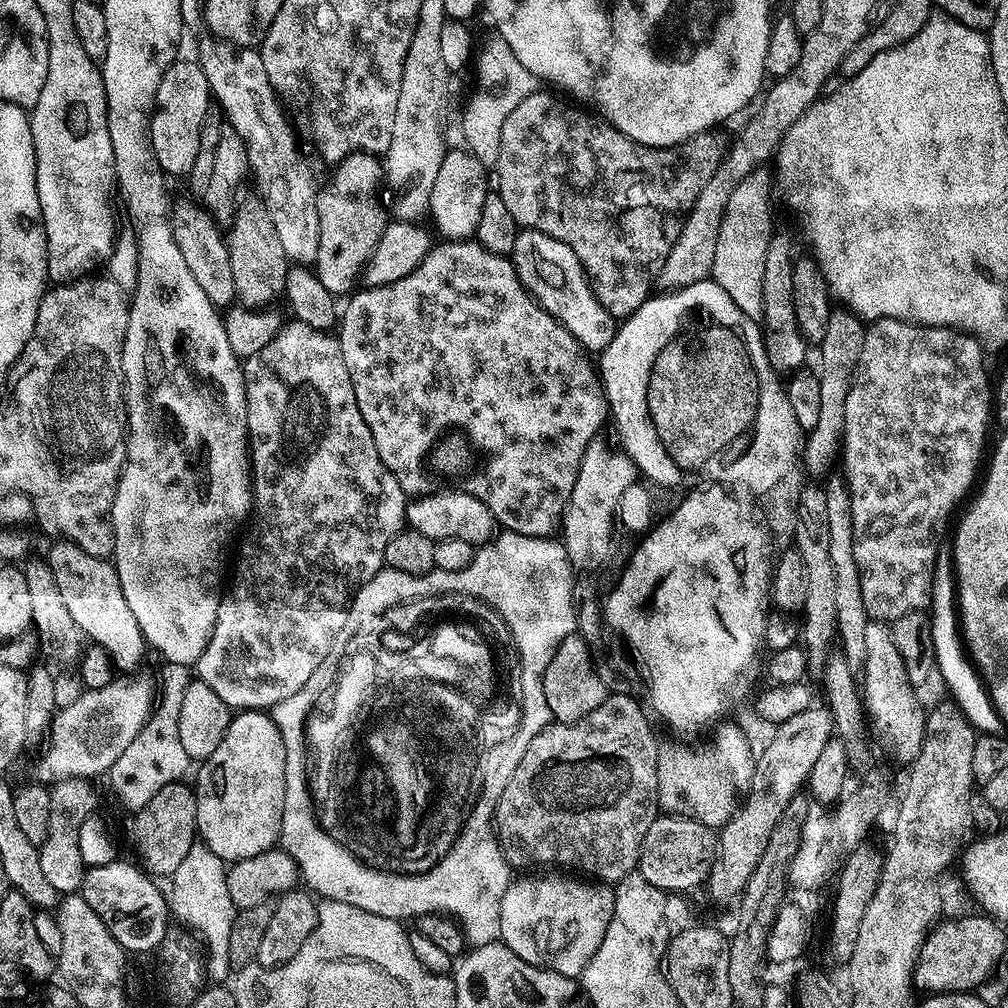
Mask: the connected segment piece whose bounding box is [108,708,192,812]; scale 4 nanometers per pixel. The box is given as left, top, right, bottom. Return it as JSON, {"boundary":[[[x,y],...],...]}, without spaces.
{"boundary":[[[176,708],[176,716],[150,715],[130,746],[110,768],[108,773],[110,784],[119,800],[130,809],[130,812],[143,809],[163,786],[179,783],[184,778],[183,775],[192,767],[192,761],[183,749],[178,733],[181,710],[182,708]]]}

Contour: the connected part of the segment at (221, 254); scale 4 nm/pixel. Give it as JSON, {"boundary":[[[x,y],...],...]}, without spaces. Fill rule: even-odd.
{"boundary":[[[184,198],[173,205],[170,212],[175,234],[175,242],[182,252],[182,258],[190,269],[190,274],[197,279],[198,286],[205,291],[212,304],[228,306],[235,299],[233,274],[227,241],[219,232],[213,218],[196,203]]]}

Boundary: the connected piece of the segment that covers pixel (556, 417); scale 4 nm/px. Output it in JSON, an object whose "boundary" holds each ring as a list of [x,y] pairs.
{"boundary":[[[453,240],[453,241],[451,241],[451,242],[440,242],[440,243],[437,243],[437,244],[436,244],[436,245],[435,245],[435,246],[433,246],[433,248],[432,248],[432,249],[430,249],[430,250],[429,250],[429,251],[428,251],[428,253],[427,253],[427,254],[426,254],[426,258],[425,258],[425,259],[424,259],[424,260],[423,260],[423,261],[422,261],[422,263],[420,263],[420,265],[418,265],[418,267],[417,267],[417,268],[416,268],[416,269],[415,269],[415,270],[414,270],[414,271],[412,271],[412,272],[411,272],[411,273],[410,273],[410,274],[406,274],[406,278],[402,278],[402,279],[401,279],[401,280],[399,280],[399,281],[398,281],[398,282],[394,282],[394,283],[393,283],[393,284],[387,284],[387,285],[386,285],[386,286],[378,286],[378,287],[377,287],[377,288],[366,288],[366,287],[361,287],[361,288],[360,288],[360,289],[359,289],[359,290],[356,290],[356,291],[353,291],[353,292],[352,292],[352,293],[351,293],[351,295],[349,295],[349,296],[348,296],[348,297],[347,297],[347,300],[346,300],[346,303],[348,303],[348,305],[346,305],[346,306],[345,306],[345,308],[344,308],[344,306],[343,306],[343,308],[342,308],[342,315],[341,315],[341,316],[340,316],[340,317],[339,317],[339,320],[338,320],[338,339],[339,339],[339,342],[340,342],[340,349],[341,349],[341,350],[342,350],[342,362],[346,362],[346,370],[347,370],[347,371],[348,371],[348,373],[349,373],[349,374],[350,374],[350,382],[351,382],[351,383],[352,383],[352,385],[353,385],[353,386],[354,386],[354,398],[355,398],[355,399],[356,399],[356,401],[357,401],[357,402],[358,402],[358,410],[362,410],[362,418],[363,418],[363,419],[364,419],[364,421],[365,421],[365,422],[366,422],[366,426],[370,426],[370,434],[371,434],[371,435],[372,435],[372,437],[373,437],[373,438],[374,438],[374,446],[375,446],[375,447],[376,447],[376,449],[377,449],[377,450],[378,450],[378,458],[382,458],[382,462],[383,462],[383,463],[384,463],[384,465],[386,465],[386,466],[387,466],[387,468],[389,468],[389,470],[391,470],[391,471],[392,471],[392,473],[393,473],[393,474],[394,474],[394,478],[395,478],[395,479],[396,479],[396,481],[397,481],[397,482],[398,482],[398,486],[402,486],[402,490],[403,490],[403,491],[404,491],[404,495],[405,495],[405,497],[408,497],[408,498],[415,498],[415,497],[418,497],[418,496],[429,496],[429,495],[430,495],[430,494],[431,494],[431,493],[432,493],[432,492],[442,492],[442,491],[445,491],[445,489],[447,489],[447,488],[449,488],[449,489],[452,489],[452,490],[455,490],[455,491],[457,491],[457,492],[465,492],[465,493],[466,493],[466,494],[470,494],[470,495],[471,495],[471,496],[473,496],[473,497],[474,497],[474,498],[478,498],[478,499],[479,499],[479,500],[481,500],[481,501],[482,501],[482,503],[483,503],[483,504],[484,504],[484,505],[486,505],[486,506],[487,506],[487,508],[488,508],[488,509],[489,509],[489,510],[490,510],[490,514],[491,514],[491,515],[492,515],[492,516],[493,516],[493,517],[495,517],[495,519],[496,519],[496,522],[497,522],[497,525],[499,525],[499,527],[500,527],[500,528],[501,528],[501,529],[504,529],[504,530],[507,530],[507,531],[509,531],[509,532],[517,532],[517,533],[518,533],[518,534],[522,534],[522,535],[523,535],[523,536],[543,536],[543,537],[545,537],[545,538],[548,538],[548,537],[551,537],[551,536],[552,536],[552,535],[553,535],[553,533],[555,533],[555,532],[556,532],[556,531],[557,531],[557,529],[559,529],[559,528],[560,528],[560,527],[561,527],[561,520],[563,520],[563,518],[564,518],[564,512],[565,512],[565,511],[566,511],[566,510],[567,510],[567,508],[568,508],[568,503],[570,503],[570,501],[571,501],[571,492],[572,492],[572,491],[573,491],[573,490],[574,490],[574,484],[575,484],[575,480],[576,480],[576,479],[577,479],[577,478],[578,478],[578,474],[579,474],[579,468],[580,468],[580,463],[582,463],[582,461],[583,461],[583,458],[584,458],[584,455],[585,455],[585,454],[586,454],[586,452],[587,452],[587,447],[588,447],[588,446],[590,446],[590,444],[591,444],[591,440],[592,440],[592,439],[594,439],[594,438],[596,438],[596,437],[599,437],[599,436],[600,436],[600,435],[601,435],[601,432],[602,432],[602,431],[600,431],[600,427],[602,427],[602,426],[603,426],[603,424],[604,424],[604,419],[605,419],[605,420],[606,420],[606,421],[607,421],[607,420],[608,420],[608,419],[609,419],[609,416],[610,416],[610,409],[609,409],[609,407],[608,407],[608,398],[607,398],[607,396],[606,396],[606,395],[605,395],[605,391],[604,391],[604,385],[603,385],[603,383],[602,383],[602,380],[601,380],[601,378],[600,378],[600,376],[599,376],[599,375],[598,375],[598,368],[597,368],[597,365],[596,365],[596,364],[595,364],[595,363],[593,363],[593,361],[592,361],[592,364],[591,364],[591,362],[590,362],[590,361],[588,361],[588,360],[591,360],[591,359],[590,359],[590,356],[589,356],[589,353],[587,353],[587,352],[585,352],[585,351],[584,351],[584,349],[583,349],[583,348],[581,348],[581,346],[580,346],[580,344],[579,344],[579,343],[578,343],[578,342],[577,342],[577,341],[576,341],[576,339],[574,339],[574,338],[573,338],[573,337],[572,337],[572,336],[571,336],[571,334],[570,334],[570,333],[568,333],[568,332],[567,332],[567,330],[566,330],[566,329],[564,329],[564,327],[563,327],[563,326],[562,326],[562,325],[561,325],[561,324],[559,324],[559,322],[558,322],[558,321],[557,321],[557,320],[556,320],[556,319],[554,319],[554,317],[553,317],[553,316],[552,316],[552,315],[551,315],[551,314],[549,314],[549,312],[548,312],[548,311],[546,311],[546,310],[545,310],[545,308],[543,308],[543,306],[542,306],[542,305],[541,305],[541,304],[540,304],[540,303],[539,303],[539,302],[538,302],[538,301],[536,301],[536,300],[535,300],[535,299],[534,299],[534,298],[533,298],[533,297],[532,297],[532,296],[531,296],[531,295],[530,295],[530,294],[529,294],[529,292],[527,292],[527,290],[526,290],[526,289],[524,289],[524,284],[523,284],[523,283],[522,283],[522,282],[521,282],[521,281],[520,281],[520,279],[519,279],[519,278],[518,278],[518,274],[517,274],[517,273],[516,273],[516,267],[514,267],[514,265],[512,265],[512,261],[511,261],[511,259],[509,259],[509,257],[507,257],[507,256],[499,256],[499,255],[498,255],[498,254],[494,254],[494,253],[493,253],[493,252],[491,252],[491,251],[490,251],[490,250],[486,250],[486,249],[485,249],[485,248],[484,248],[484,247],[482,247],[482,245],[480,245],[480,243],[478,243],[478,242],[469,242],[469,241],[467,241],[467,240]]]}

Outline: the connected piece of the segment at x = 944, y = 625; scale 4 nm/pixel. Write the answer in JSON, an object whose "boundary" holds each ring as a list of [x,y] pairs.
{"boundary":[[[942,540],[937,544],[935,570],[932,572],[931,602],[928,607],[931,618],[931,640],[934,642],[936,668],[941,672],[945,689],[949,692],[953,703],[963,711],[965,717],[972,721],[979,733],[1000,736],[1005,733],[1006,722],[997,714],[991,697],[980,679],[972,662],[967,658],[956,605],[956,583],[954,546],[951,541]]]}

